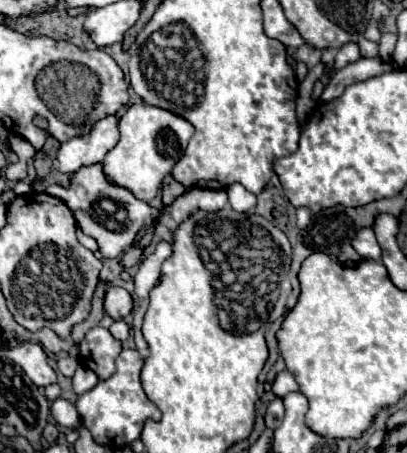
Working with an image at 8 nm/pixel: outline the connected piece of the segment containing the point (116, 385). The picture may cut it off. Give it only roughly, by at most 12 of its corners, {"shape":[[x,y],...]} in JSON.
{"shape":[[123,349],[117,371],[79,395],[89,431],[139,435],[161,411],[141,387],[143,357]]}

